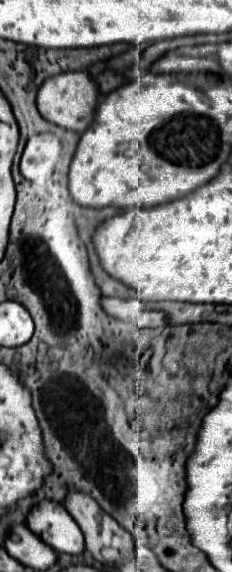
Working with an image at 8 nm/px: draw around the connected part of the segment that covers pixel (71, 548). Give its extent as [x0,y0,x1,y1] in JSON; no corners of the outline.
[28,502,86,556]

